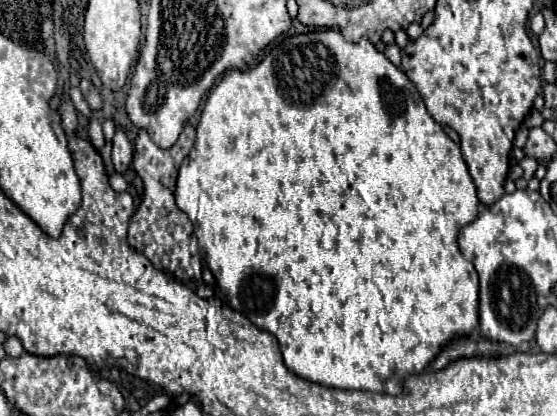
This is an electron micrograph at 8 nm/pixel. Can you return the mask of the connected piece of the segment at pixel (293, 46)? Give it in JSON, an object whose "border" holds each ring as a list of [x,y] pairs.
{"border":[[[338,30],[290,36],[256,68],[224,74],[204,104],[194,150],[178,170],[176,204],[192,220],[200,254],[228,296],[230,308],[244,314],[256,328],[270,332],[278,340],[284,364],[304,380],[344,390],[402,394],[408,376],[424,372],[446,344],[470,336],[478,326],[478,274],[458,250],[458,232],[478,216],[480,200],[474,180],[460,146],[428,114],[410,78],[366,38],[356,44],[346,42]]]}

